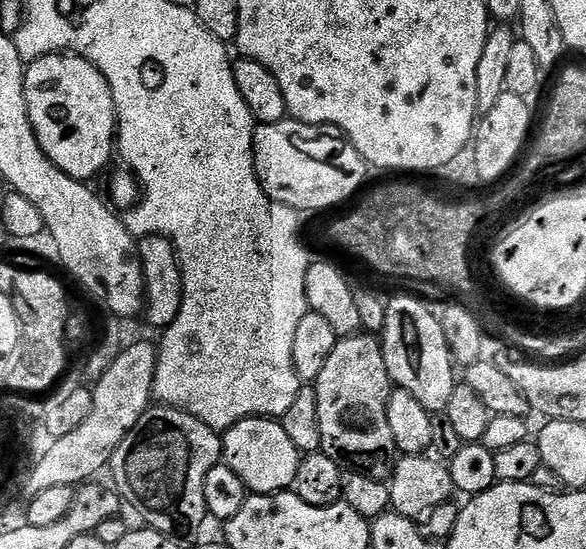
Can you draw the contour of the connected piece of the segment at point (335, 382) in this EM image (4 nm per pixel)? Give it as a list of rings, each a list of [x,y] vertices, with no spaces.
[[[368,332],[338,340],[335,352],[331,352],[323,372],[319,372],[315,389],[319,400],[320,453],[331,456],[342,471],[388,479],[399,451],[387,421],[391,383],[380,341]]]

